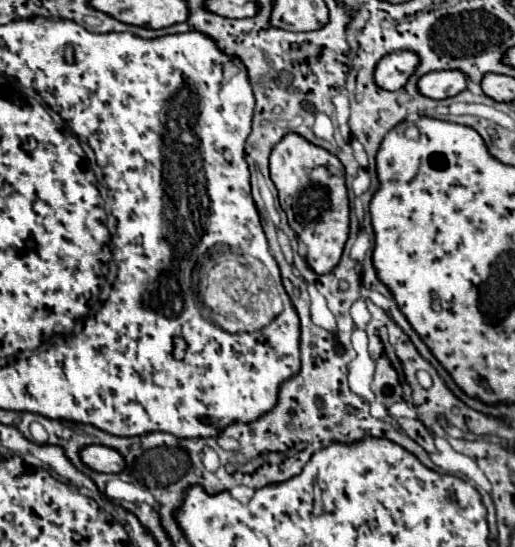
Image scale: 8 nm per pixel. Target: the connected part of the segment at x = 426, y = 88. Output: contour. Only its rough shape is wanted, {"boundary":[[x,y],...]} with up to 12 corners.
{"boundary":[[458,70],[430,72],[418,80],[418,92],[444,100],[466,88]]}

